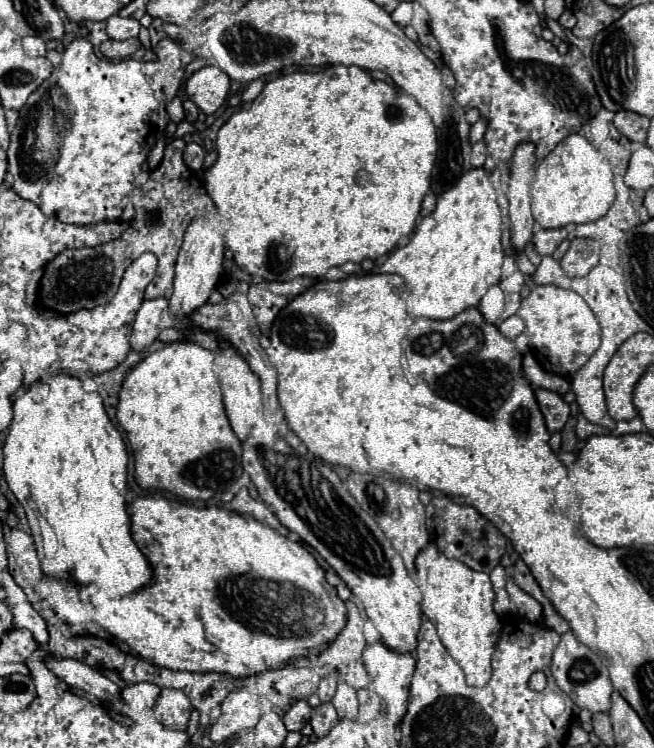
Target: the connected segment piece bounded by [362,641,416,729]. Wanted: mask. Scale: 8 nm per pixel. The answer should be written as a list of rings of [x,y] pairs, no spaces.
[[[374,641],[364,649],[364,667],[372,679],[372,689],[384,699],[384,707],[386,707],[386,725],[388,729],[392,729],[402,715],[406,713],[406,705],[408,705],[408,689],[410,689],[410,679],[414,673],[414,655],[412,653],[400,653],[400,651],[392,651],[390,647],[386,647],[386,643],[382,641]]]

